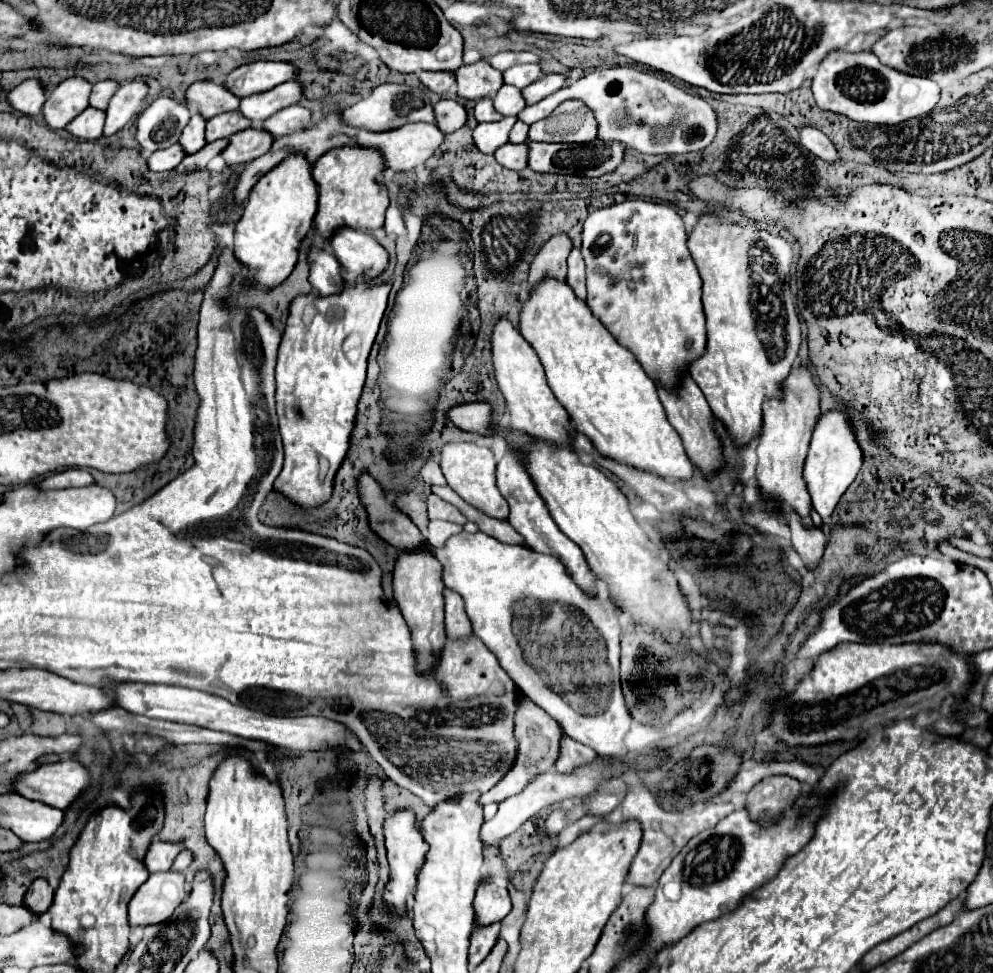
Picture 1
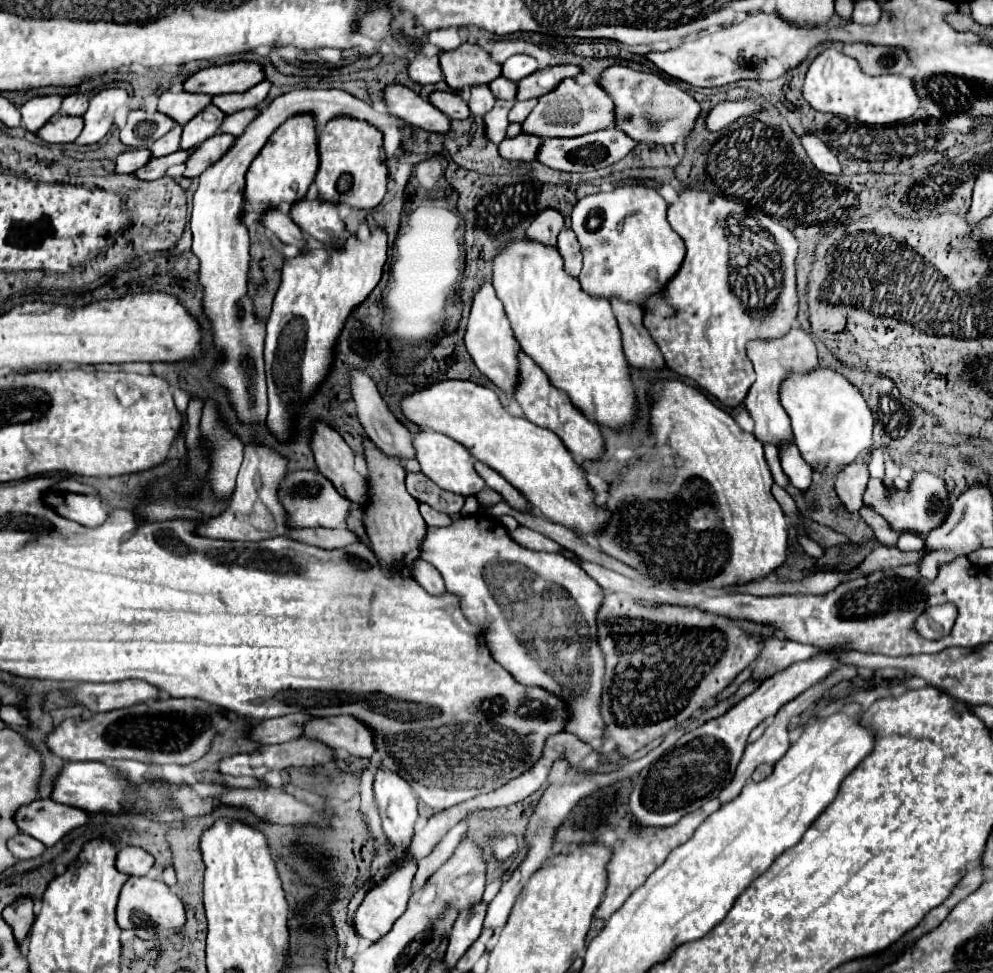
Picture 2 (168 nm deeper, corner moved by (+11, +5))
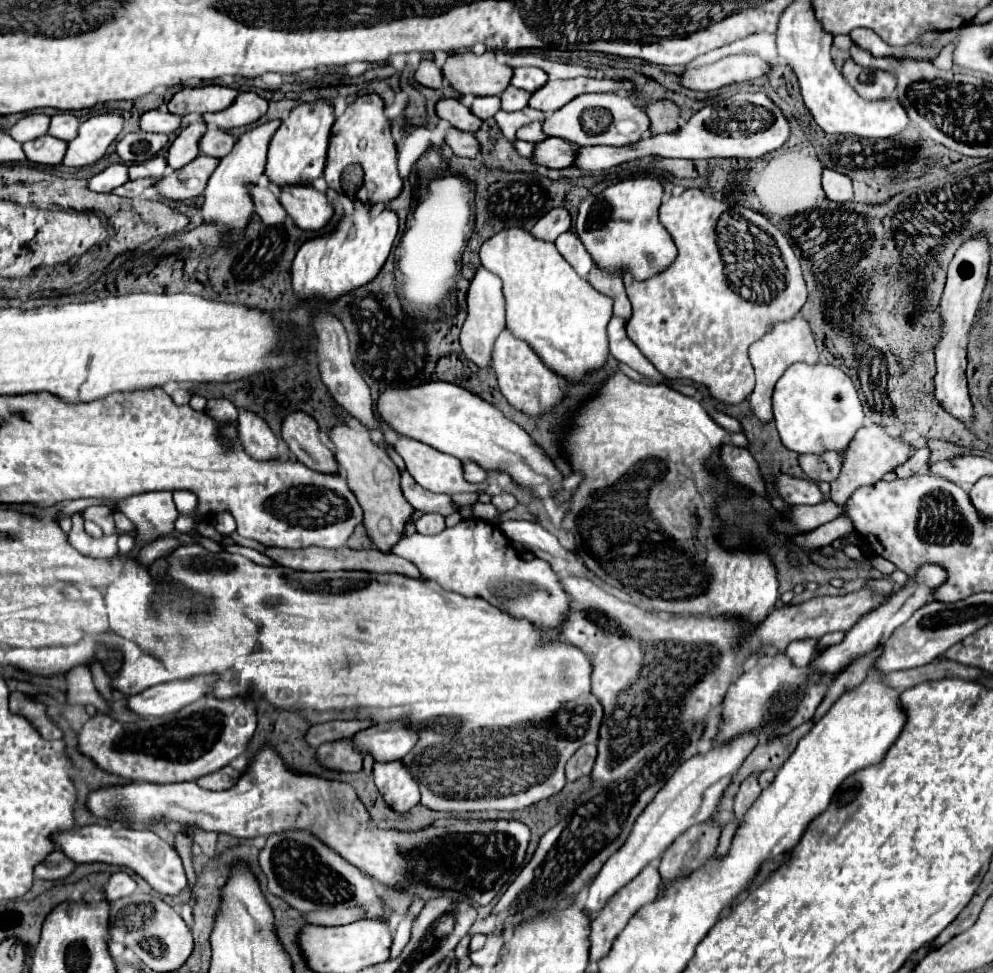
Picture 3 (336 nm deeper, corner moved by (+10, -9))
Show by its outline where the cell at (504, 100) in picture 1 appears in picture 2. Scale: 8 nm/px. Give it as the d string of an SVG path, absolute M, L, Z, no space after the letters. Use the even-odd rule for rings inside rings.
M497 77L495 81L489 83L489 89L497 99L515 99L517 95L517 83L505 77Z

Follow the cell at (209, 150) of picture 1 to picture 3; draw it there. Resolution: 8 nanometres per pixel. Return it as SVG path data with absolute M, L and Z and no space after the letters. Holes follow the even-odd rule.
M136 179L136 181L124 183L122 187L118 187L118 191L112 191L112 193L120 195L120 197L140 197L144 189L154 187L154 185L156 185L154 179Z

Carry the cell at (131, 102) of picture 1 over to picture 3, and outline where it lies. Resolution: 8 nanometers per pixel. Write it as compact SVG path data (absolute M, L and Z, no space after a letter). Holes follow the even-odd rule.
M102 113L86 119L80 125L78 137L68 143L64 155L66 167L92 165L104 157L108 145L118 137L124 127L124 117L120 113Z

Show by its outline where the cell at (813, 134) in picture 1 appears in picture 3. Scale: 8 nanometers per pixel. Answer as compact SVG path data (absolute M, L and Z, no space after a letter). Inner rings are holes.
M824 167L822 171L822 187L830 201L836 201L836 203L852 201L852 181L830 167Z

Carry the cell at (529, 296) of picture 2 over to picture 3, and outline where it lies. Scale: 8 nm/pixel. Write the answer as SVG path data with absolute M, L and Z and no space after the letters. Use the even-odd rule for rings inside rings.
M506 229L480 247L480 261L502 281L508 331L516 339L528 343L550 371L554 371L570 385L576 385L582 383L588 375L598 373L606 367L610 357L606 333L608 321L612 319L610 297L598 293L586 279L580 279L576 271L566 263L566 259L562 259L562 255L556 251L554 243L542 243L540 239L534 239L528 231Z

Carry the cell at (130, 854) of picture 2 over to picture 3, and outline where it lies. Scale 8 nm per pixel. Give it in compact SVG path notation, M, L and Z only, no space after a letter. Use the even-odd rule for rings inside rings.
M118 871L118 873L114 873L114 875L110 877L110 881L108 881L104 893L106 893L106 899L108 899L110 903L114 903L114 901L120 899L120 897L132 895L136 889L138 889L136 881L134 881L128 873Z

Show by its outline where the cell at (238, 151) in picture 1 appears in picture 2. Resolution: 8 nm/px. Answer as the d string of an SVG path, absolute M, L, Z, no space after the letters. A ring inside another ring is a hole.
M217 133L213 137L209 137L205 143L201 143L185 161L185 171L183 177L195 179L199 177L209 165L213 165L213 161L217 161L231 145L233 145L233 137L225 135L225 133Z

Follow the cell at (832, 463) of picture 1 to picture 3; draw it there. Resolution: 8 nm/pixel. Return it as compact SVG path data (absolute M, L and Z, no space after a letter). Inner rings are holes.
M794 363L792 367L788 367L788 371L776 383L772 407L774 407L774 423L776 423L776 429L780 433L782 443L798 455L808 455L808 453L822 455L826 451L844 453L850 447L858 429L864 427L864 411L862 411L862 403L858 399L856 387L850 381L850 377L834 365Z

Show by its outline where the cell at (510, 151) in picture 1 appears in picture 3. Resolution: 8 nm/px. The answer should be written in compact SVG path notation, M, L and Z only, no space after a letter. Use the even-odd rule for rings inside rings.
M548 137L544 141L534 143L534 153L530 161L548 169L564 169L570 167L570 163L574 161L574 147L564 139Z

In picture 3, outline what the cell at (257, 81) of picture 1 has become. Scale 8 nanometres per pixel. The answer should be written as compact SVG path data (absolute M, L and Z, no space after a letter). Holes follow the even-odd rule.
M204 85L204 87L186 87L178 91L170 103L168 111L176 115L188 115L188 113L206 113L206 111L222 111L234 103L238 97L236 89L220 87L220 85Z

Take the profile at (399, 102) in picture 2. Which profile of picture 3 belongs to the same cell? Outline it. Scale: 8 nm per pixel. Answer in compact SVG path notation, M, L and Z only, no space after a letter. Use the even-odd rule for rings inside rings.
M448 129L444 141L452 147L458 157L476 157L478 155L478 141L472 133L464 133L460 129Z

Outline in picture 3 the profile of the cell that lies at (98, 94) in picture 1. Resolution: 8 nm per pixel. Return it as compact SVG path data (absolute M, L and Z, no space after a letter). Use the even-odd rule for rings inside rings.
M58 113L52 117L50 123L50 135L64 139L64 141L72 141L78 135L78 127L80 127L80 119L72 113Z

